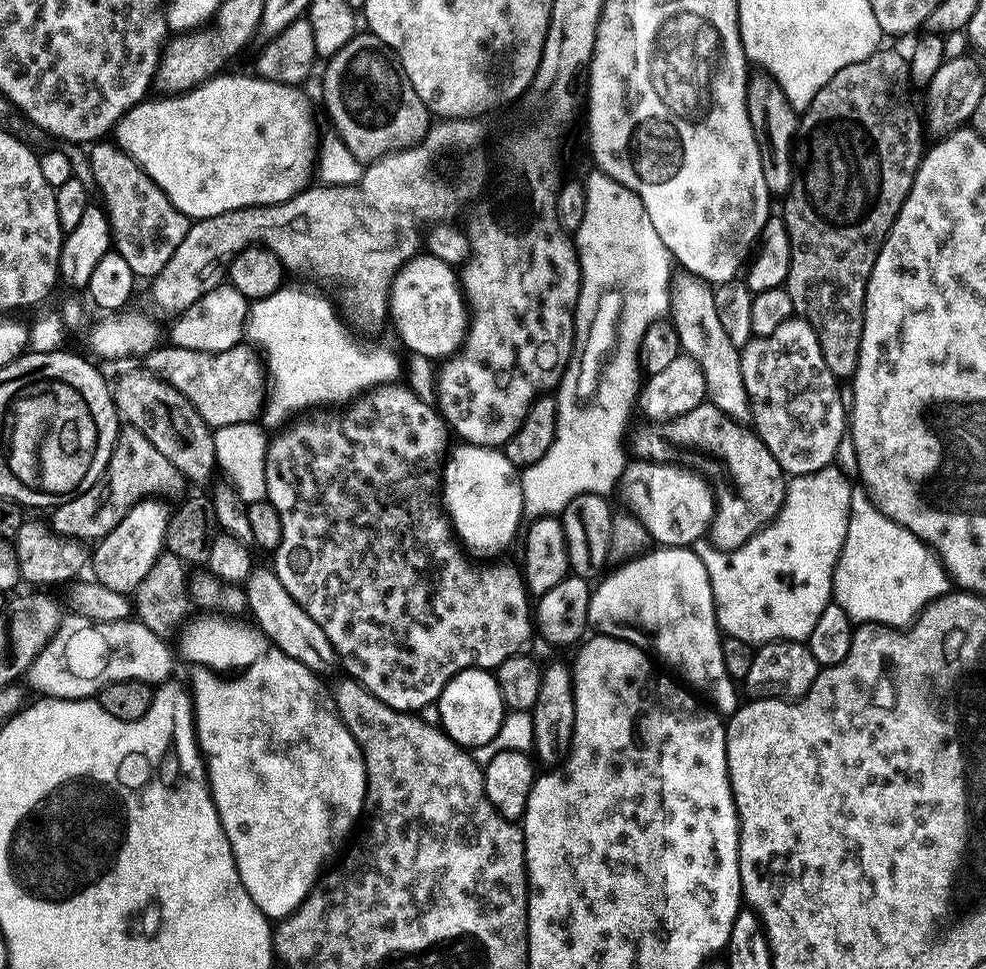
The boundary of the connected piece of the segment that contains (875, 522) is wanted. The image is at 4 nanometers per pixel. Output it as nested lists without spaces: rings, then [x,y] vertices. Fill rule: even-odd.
[[[856,486],[852,489],[852,501],[850,502],[850,510],[848,511],[848,529],[846,530],[846,538],[844,545],[840,548],[840,557],[836,563],[836,572],[832,575],[832,595],[834,602],[838,606],[842,606],[842,610],[846,610],[846,614],[853,622],[863,622],[865,624],[891,624],[893,628],[903,628],[912,623],[920,611],[926,607],[930,601],[937,600],[939,596],[944,595],[949,591],[950,577],[944,570],[944,565],[940,563],[940,557],[928,547],[923,544],[917,536],[912,536],[910,530],[906,530],[902,526],[898,526],[898,522],[894,522],[890,518],[886,518],[886,514],[882,514],[876,505],[870,499],[870,493],[867,488],[863,486]]]

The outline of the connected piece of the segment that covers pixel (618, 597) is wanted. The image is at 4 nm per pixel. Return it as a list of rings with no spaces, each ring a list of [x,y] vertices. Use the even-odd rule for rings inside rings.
[[[656,546],[629,562],[623,563],[619,568],[621,569],[616,574],[610,575],[606,580],[601,579],[592,588],[592,597],[588,607],[589,625],[593,629],[596,628],[597,633],[616,636],[620,640],[629,640],[631,644],[636,644],[657,657],[660,655],[666,663],[672,664],[671,671],[685,685],[695,689],[721,717],[732,717],[742,700],[741,697],[736,697],[737,681],[732,680],[730,674],[726,674],[726,662],[722,662],[722,646],[720,645],[722,633],[720,625],[716,622],[712,583],[706,566],[698,558],[696,551],[691,547]]]

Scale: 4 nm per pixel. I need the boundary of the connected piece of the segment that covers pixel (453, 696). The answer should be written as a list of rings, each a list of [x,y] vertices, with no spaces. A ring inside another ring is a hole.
[[[466,668],[452,677],[440,692],[438,720],[448,737],[457,744],[475,750],[489,744],[502,726],[506,709],[498,690],[498,682],[491,671],[482,668]]]

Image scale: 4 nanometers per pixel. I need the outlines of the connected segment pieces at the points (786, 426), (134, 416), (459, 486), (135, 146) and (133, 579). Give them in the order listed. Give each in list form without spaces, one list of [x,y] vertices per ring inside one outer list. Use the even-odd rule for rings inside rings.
[[[793,318],[782,322],[782,326],[778,326],[772,334],[753,335],[740,348],[740,369],[754,431],[760,435],[770,454],[774,454],[785,474],[789,477],[805,476],[829,467],[835,461],[838,446],[846,435],[846,404],[840,401],[840,392],[836,389],[838,377],[826,364],[816,329],[803,318]]]
[[[141,366],[122,373],[116,384],[114,380],[111,390],[121,421],[142,430],[142,434],[146,434],[146,438],[150,438],[150,442],[154,442],[154,446],[158,446],[158,450],[174,462],[187,481],[204,484],[211,478],[212,468],[217,467],[213,429],[179,389],[164,377]]]
[[[466,443],[459,447],[447,465],[442,482],[442,503],[450,523],[455,535],[469,549],[500,548],[515,538],[516,527],[524,516],[526,488],[520,485],[521,473],[500,448]]]
[[[217,74],[212,77],[211,80],[205,80],[204,83],[199,84],[197,88],[192,88],[188,92],[182,92],[179,94],[168,94],[163,98],[156,98],[160,100],[151,100],[151,98],[145,99],[143,102],[135,104],[129,112],[116,123],[114,129],[114,138],[115,141],[123,148],[129,156],[132,157],[133,160],[136,161],[137,164],[140,165],[140,168],[143,169],[145,173],[157,185],[159,185],[160,189],[165,192],[166,195],[170,198],[173,206],[175,206],[184,216],[191,218],[193,221],[205,220],[206,218],[214,218],[218,214],[226,214],[230,210],[238,210],[239,208],[258,208],[261,204],[281,204],[282,202],[286,202],[290,199],[290,197],[296,195],[297,192],[301,191],[302,186],[307,185],[309,183],[308,179],[308,164],[315,165],[318,160],[318,146],[316,150],[316,120],[312,117],[312,104],[308,101],[308,96],[301,90],[297,85],[294,84],[279,84],[278,82],[270,82],[269,80],[262,80],[257,78],[255,75],[249,74],[249,76],[224,76],[225,74]]]
[[[149,498],[135,504],[127,514],[99,541],[100,544],[90,556],[90,572],[95,580],[110,590],[125,594],[135,593],[136,588],[146,578],[150,566],[154,564],[160,553],[165,551],[164,535],[168,525],[170,508],[167,503]]]

